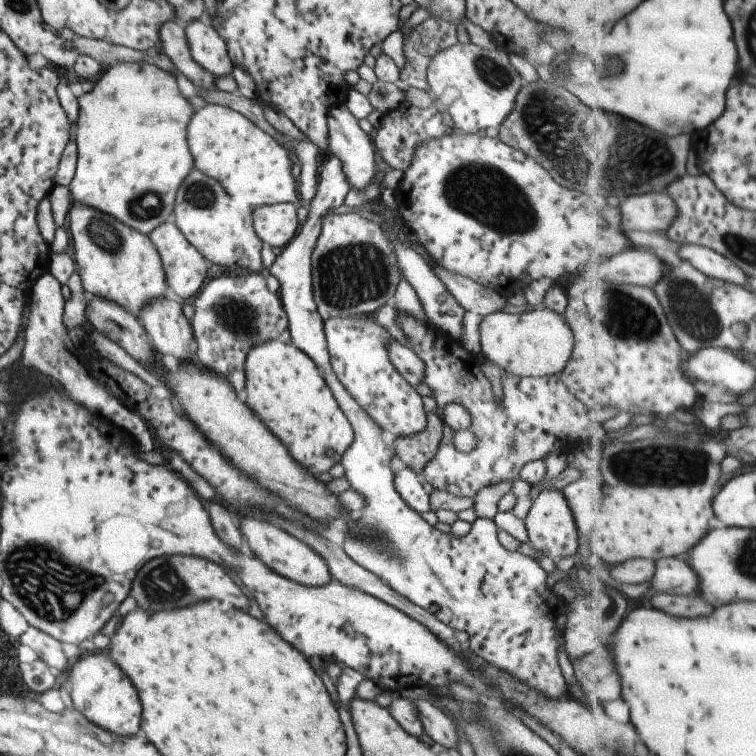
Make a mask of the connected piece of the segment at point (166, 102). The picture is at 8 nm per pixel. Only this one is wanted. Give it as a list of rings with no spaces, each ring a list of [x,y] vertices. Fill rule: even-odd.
[[[132,62],[132,63],[113,63],[110,67],[105,68],[103,72],[92,82],[91,90],[86,93],[82,93],[76,98],[78,104],[78,113],[76,121],[72,128],[73,139],[76,144],[76,169],[71,179],[71,182],[67,185],[70,198],[72,202],[81,203],[90,207],[95,207],[104,213],[110,214],[114,219],[119,220],[120,223],[126,224],[128,227],[137,230],[137,232],[148,235],[156,226],[161,223],[165,223],[171,220],[172,212],[175,204],[176,192],[179,185],[183,182],[183,179],[194,168],[194,160],[187,150],[186,128],[194,113],[191,109],[191,105],[177,89],[177,83],[175,83],[176,76],[171,71],[160,69],[151,63]],[[145,174],[153,174],[153,176],[159,176],[159,188],[165,188],[165,194],[159,190],[153,188],[151,180],[147,180]]]

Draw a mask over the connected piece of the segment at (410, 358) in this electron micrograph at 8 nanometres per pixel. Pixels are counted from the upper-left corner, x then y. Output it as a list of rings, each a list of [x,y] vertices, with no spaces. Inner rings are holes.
[[[392,340],[388,356],[397,372],[415,389],[424,382],[424,362],[408,347]]]

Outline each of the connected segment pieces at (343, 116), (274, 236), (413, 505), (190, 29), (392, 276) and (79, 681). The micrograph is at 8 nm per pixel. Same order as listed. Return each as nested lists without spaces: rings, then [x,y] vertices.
[[[344,103],[329,105],[326,108],[327,146],[328,152],[338,156],[344,164],[344,173],[350,182],[350,189],[361,190],[371,181],[373,176],[373,144],[358,125],[357,119],[351,116]]]
[[[287,201],[253,208],[252,225],[262,244],[284,247],[297,232],[297,203]]]
[[[397,463],[394,468],[393,486],[403,499],[403,502],[416,513],[428,510],[428,494],[422,485],[419,475],[410,470],[408,466]]]
[[[205,12],[183,26],[193,61],[216,77],[231,72],[232,64],[225,41],[213,28]]]
[[[357,212],[327,213],[323,217],[320,234],[310,256],[310,271],[312,272],[312,299],[315,301],[322,322],[333,317],[373,315],[375,310],[384,304],[392,304],[395,289],[402,279],[392,242],[386,232],[373,220],[367,220]]]
[[[87,654],[84,658],[77,658],[67,670],[67,679],[72,708],[79,711],[91,724],[119,736],[131,736],[139,732],[141,707],[138,694],[134,686],[131,686],[131,681],[110,658],[101,654]]]

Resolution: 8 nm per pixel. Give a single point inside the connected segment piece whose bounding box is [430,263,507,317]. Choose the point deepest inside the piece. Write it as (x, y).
(472, 296)

